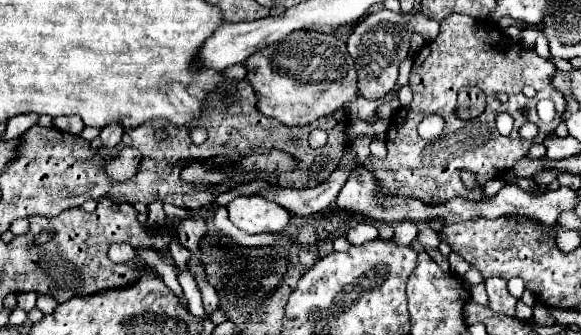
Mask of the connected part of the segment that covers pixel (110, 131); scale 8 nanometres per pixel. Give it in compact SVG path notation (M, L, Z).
M105 126L103 130L101 130L101 150L105 148L105 150L111 150L111 148L115 148L117 146L117 142L121 140L121 136L123 136L123 130L121 130L121 126Z

